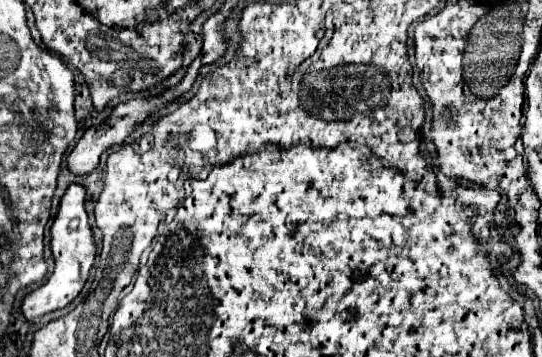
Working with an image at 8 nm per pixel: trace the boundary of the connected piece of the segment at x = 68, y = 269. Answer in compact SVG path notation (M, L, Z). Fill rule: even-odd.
M70 184L70 188L66 190L66 194L60 200L60 208L58 208L56 220L52 224L52 254L56 260L56 268L44 286L40 286L38 290L30 292L24 298L22 314L28 320L34 320L42 314L64 308L80 294L82 286L88 280L88 274L90 274L90 268L94 262L94 254L96 254L96 242L94 242L92 228L88 224L88 214L84 210L84 196L86 196L86 188L82 184ZM72 220L78 220L78 228L74 228L74 230L70 228Z

